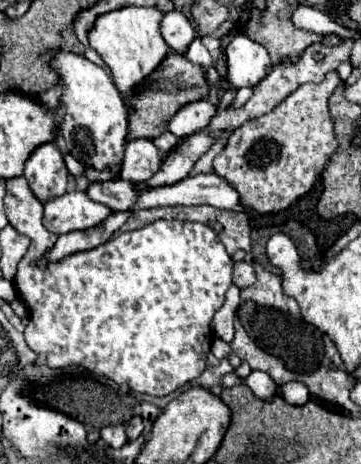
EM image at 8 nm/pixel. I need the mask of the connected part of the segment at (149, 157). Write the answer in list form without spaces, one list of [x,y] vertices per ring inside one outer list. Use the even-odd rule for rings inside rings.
[[[149,138],[127,142],[121,164],[121,178],[129,182],[145,182],[161,168],[161,154]]]

